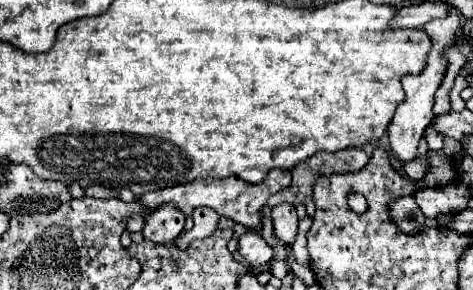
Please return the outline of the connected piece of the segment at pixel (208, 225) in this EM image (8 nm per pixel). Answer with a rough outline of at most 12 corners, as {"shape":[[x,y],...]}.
{"shape":[[208,207],[192,214],[194,228],[174,244],[186,248],[194,238],[208,238],[220,216]]}

